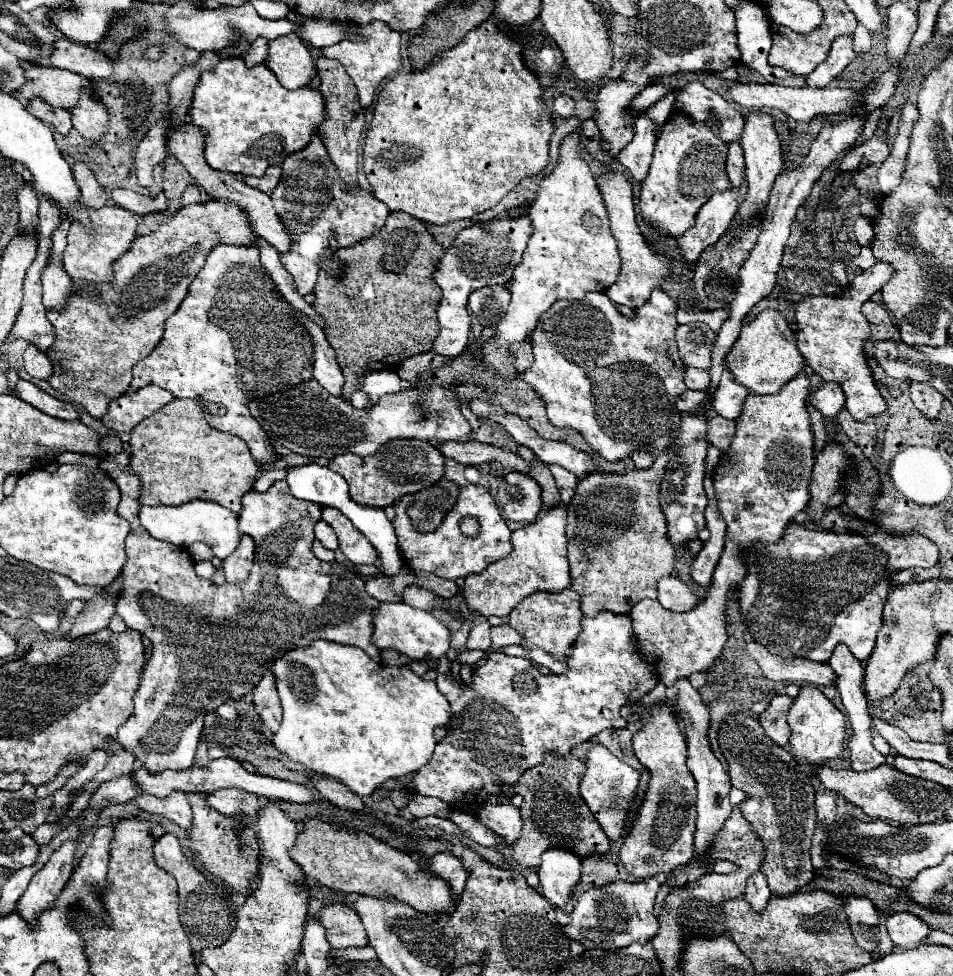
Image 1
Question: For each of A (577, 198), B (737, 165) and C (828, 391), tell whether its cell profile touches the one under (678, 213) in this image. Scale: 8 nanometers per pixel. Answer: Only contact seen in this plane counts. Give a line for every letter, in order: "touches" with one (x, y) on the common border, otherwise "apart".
A: apart
B: touches (724, 168)
C: apart

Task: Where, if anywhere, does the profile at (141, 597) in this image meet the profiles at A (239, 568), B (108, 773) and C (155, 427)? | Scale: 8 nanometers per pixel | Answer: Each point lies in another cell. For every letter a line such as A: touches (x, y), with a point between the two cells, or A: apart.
A: touches (252, 560)
B: touches (132, 752)
C: touches (136, 474)

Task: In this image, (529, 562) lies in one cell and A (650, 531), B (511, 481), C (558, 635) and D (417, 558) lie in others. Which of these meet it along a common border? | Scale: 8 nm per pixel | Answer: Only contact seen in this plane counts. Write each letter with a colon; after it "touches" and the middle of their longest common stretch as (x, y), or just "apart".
A: touches (566, 546)
B: touches (535, 516)
C: touches (534, 593)
D: touches (497, 560)

